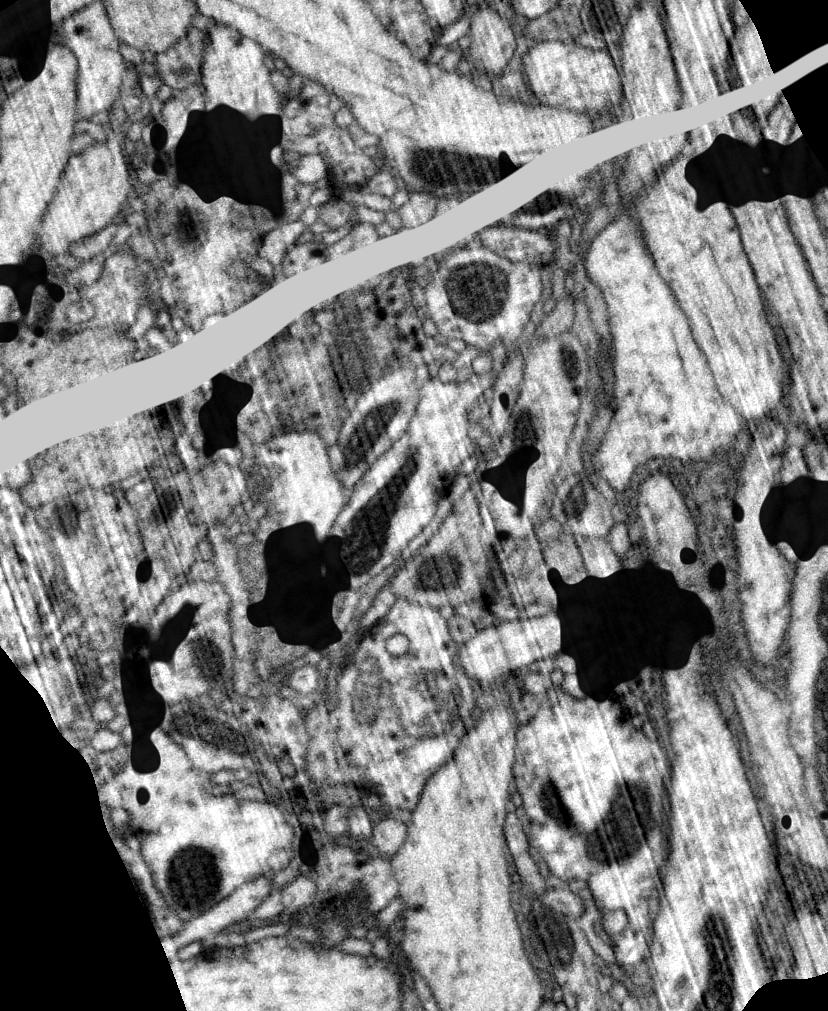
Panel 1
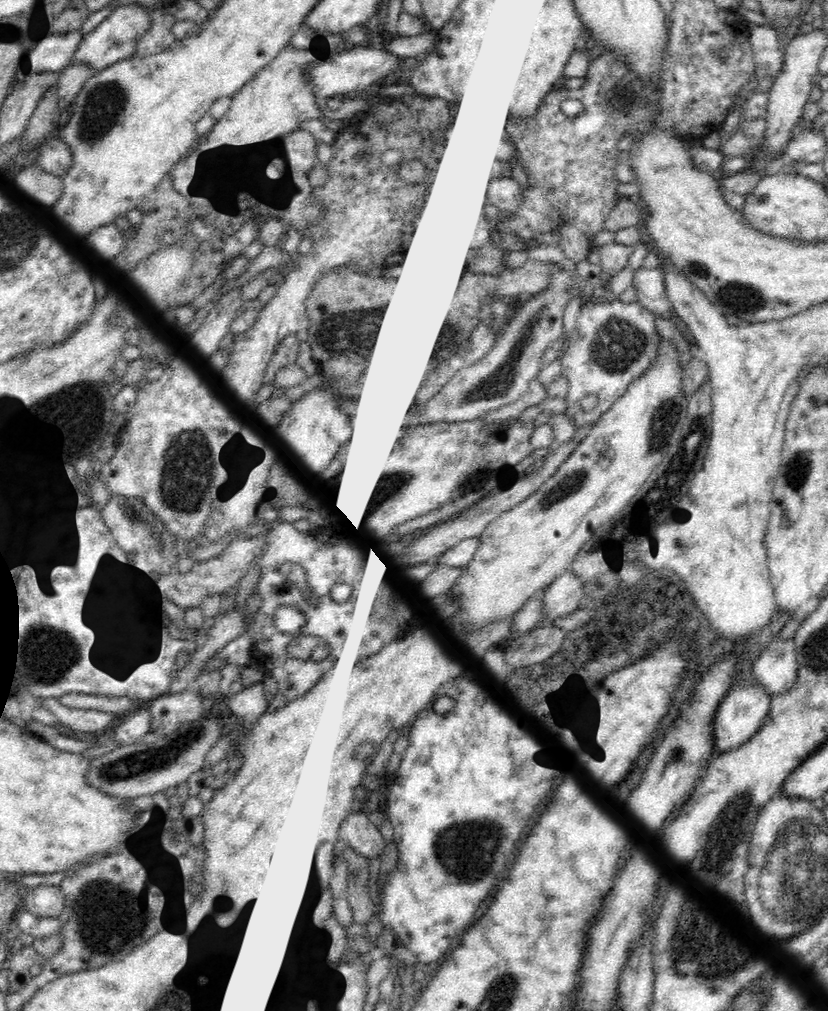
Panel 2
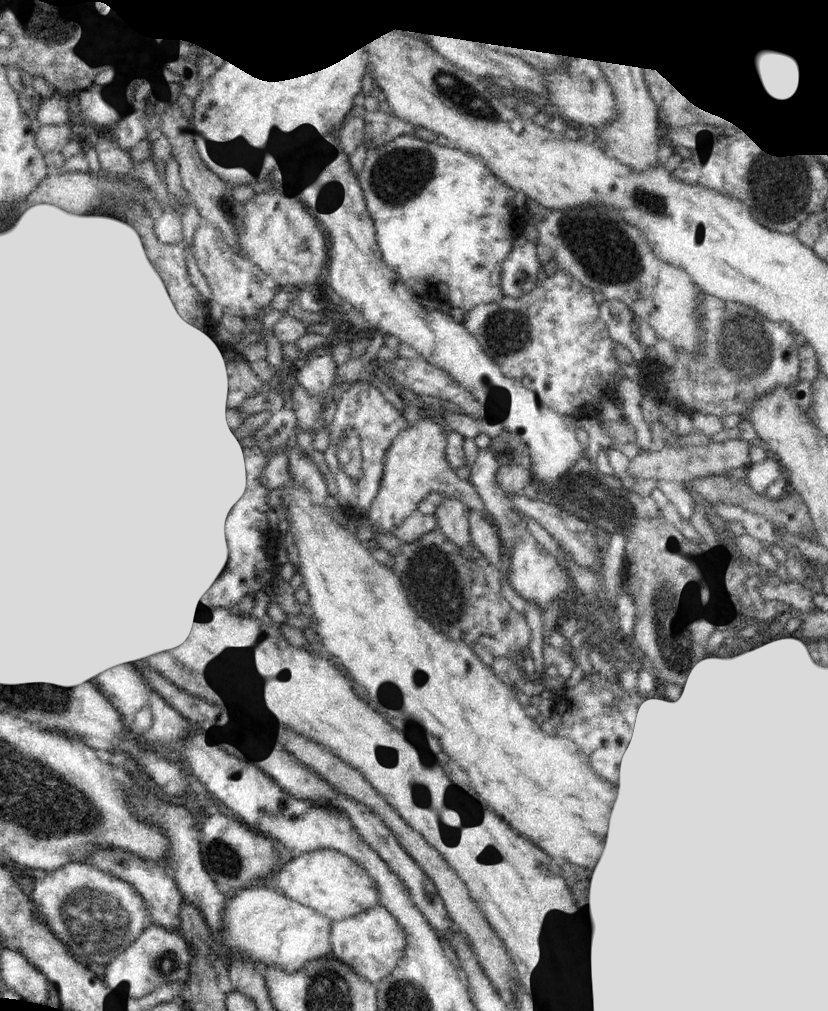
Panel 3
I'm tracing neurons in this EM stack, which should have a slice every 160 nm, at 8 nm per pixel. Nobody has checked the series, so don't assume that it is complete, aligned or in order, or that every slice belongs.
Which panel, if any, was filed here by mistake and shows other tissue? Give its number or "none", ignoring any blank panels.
none

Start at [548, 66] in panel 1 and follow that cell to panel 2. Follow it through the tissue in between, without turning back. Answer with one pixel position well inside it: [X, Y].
[786, 205]

